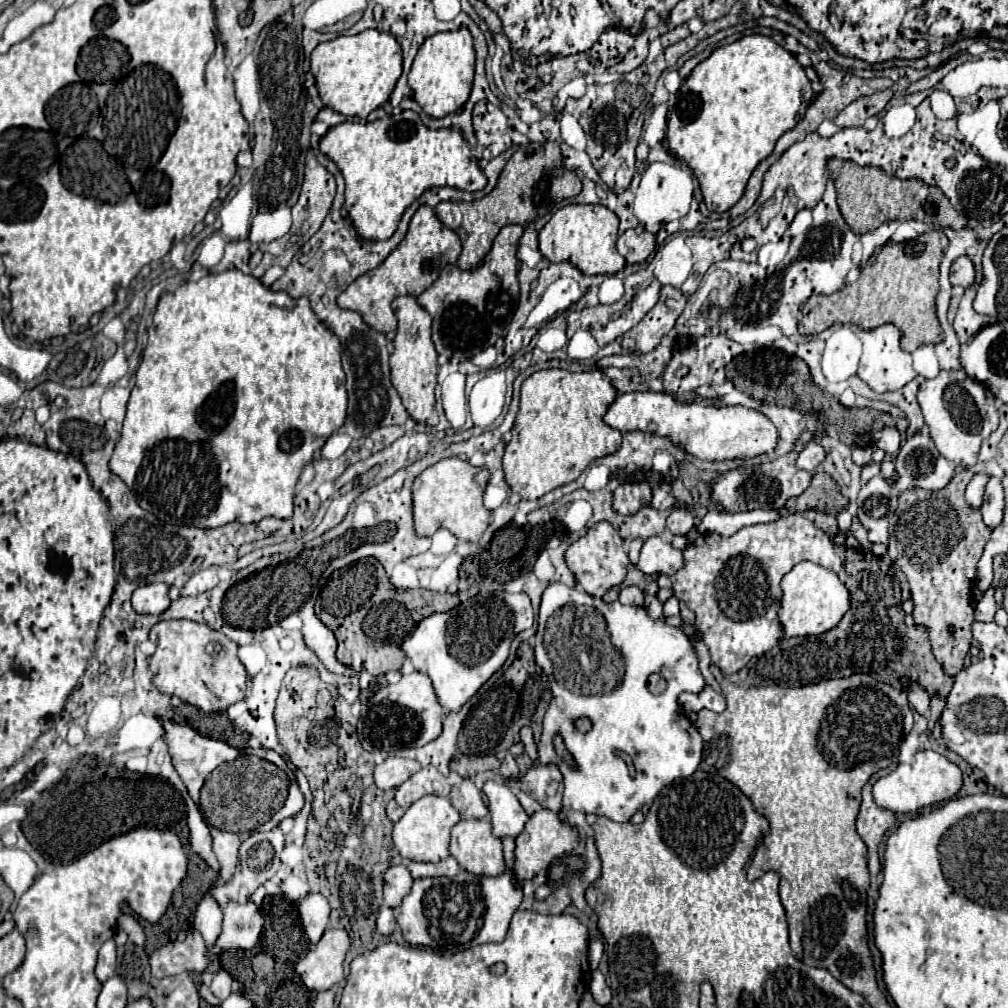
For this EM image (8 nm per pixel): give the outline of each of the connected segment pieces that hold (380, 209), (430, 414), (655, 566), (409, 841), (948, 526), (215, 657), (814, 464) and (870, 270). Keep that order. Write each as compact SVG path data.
M402 111L398 117L370 123L344 121L320 139L320 151L342 171L346 181L344 207L354 229L364 239L390 239L402 213L430 187L448 185L464 191L480 191L488 183L460 131L428 129L414 111Z
M402 295L392 301L392 309L398 317L398 329L394 337L394 353L390 355L390 371L392 371L392 385L396 387L398 395L410 417L418 423L438 425L438 415L434 409L434 387L436 387L438 371L438 353L430 339L430 313L418 305L414 295Z
M654 535L644 541L636 567L646 575L674 575L678 569L684 567L684 557L682 551L676 549L672 543L664 541L660 535Z
M424 795L418 799L398 823L394 823L392 829L392 841L398 849L400 857L406 861L426 861L426 863L438 863L440 859L446 859L448 843L450 843L450 829L460 821L460 813L452 807L448 797L438 795Z
M972 471L956 473L940 491L906 489L898 497L898 523L894 525L894 563L904 571L914 601L914 621L928 629L932 653L942 669L954 677L964 669L964 657L970 649L974 607L970 587L976 581L976 563L990 537L980 511L966 505L964 489Z
M172 619L158 621L150 629L150 641L156 643L156 653L150 657L150 673L152 683L160 693L176 695L204 713L224 711L246 699L248 675L238 659L238 645L220 631L206 623Z
M810 441L810 443L806 445L806 449L800 453L800 457L798 457L798 461L796 461L796 467L814 473L814 469L818 469L824 459L826 459L826 449L824 449L820 443Z
M926 231L912 241L884 245L876 261L862 269L856 283L842 287L832 295L812 295L798 323L800 335L812 335L828 329L834 323L854 323L860 329L874 329L884 323L894 323L902 333L902 349L914 351L924 343L940 343L942 327L936 319L934 299L940 289L938 265L948 239L944 231Z

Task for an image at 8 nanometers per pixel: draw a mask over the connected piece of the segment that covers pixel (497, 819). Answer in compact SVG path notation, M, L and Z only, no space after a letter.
M488 779L482 785L482 793L488 797L488 809L490 809L490 817L492 817L492 833L498 839L502 839L506 835L516 837L524 829L528 815L520 807L512 789L508 785L504 785L502 781Z

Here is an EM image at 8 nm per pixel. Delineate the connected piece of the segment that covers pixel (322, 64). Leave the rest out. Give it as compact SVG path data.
M366 29L352 37L340 35L328 43L320 43L310 59L324 105L346 117L368 117L390 99L402 75L402 49L396 37L378 29Z

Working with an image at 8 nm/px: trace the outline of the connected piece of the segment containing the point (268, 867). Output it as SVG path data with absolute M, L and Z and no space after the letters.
M274 827L272 831L266 831L266 833L260 833L260 831L254 831L250 833L248 839L242 841L240 845L240 857L238 857L238 865L236 865L236 873L230 877L230 881L222 883L222 885L212 885L204 895L206 897L212 897L220 907L224 907L228 901L238 901L238 903L246 903L248 897L264 883L268 881L278 865L280 865L280 857L276 857L284 847L284 833L280 827Z

